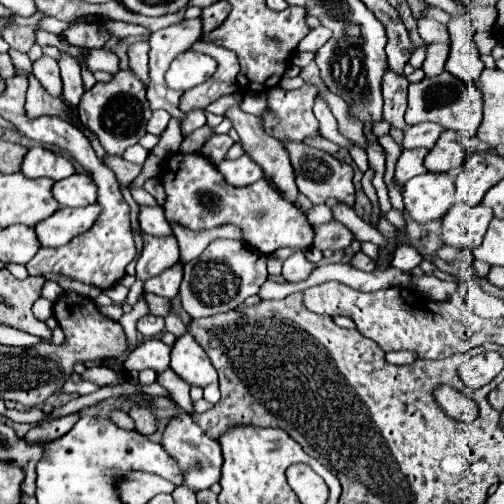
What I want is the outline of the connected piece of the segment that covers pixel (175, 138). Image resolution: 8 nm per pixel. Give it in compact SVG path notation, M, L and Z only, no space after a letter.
M171 120L169 126L165 128L165 132L161 134L161 140L159 144L151 150L157 158L167 158L167 156L173 156L175 152L179 152L179 144L183 140L183 134L179 130L179 122L177 120Z

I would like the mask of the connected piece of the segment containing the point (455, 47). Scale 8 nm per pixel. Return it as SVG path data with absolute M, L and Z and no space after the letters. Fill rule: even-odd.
M463 14L461 18L457 18L457 16L449 18L447 28L451 34L451 52L449 52L445 70L449 74L453 74L455 78L463 78L465 82L477 80L477 84L479 84L479 74L485 66L479 60L479 52L473 42L475 28L471 26L469 16ZM461 72L463 72L463 76L461 76Z

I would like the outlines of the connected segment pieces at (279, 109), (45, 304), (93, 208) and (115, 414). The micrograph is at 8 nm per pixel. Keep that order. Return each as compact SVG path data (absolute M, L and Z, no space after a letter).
M303 84L301 88L291 90L291 92L285 92L279 86L267 90L267 108L269 108L267 116L269 116L269 120L263 120L263 116L261 116L263 130L283 144L285 142L303 142L311 136L317 136L319 134L319 122L311 110L313 108L313 96L317 96L317 92L319 90L313 84Z
M40 297L32 307L33 314L39 320L46 321L53 316L53 303Z
M97 202L83 208L59 208L53 216L35 226L41 246L57 248L67 244L75 236L87 232L95 224L99 214L101 206Z
M111 410L109 412L109 420L113 422L113 424L117 424L119 428L125 428L125 430L135 430L135 424L133 424L133 420L123 412L123 410Z

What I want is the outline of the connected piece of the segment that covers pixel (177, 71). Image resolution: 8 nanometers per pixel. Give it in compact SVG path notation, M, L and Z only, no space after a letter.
M187 50L187 52L181 52L171 62L171 68L167 70L165 80L171 88L185 92L193 86L203 84L215 72L215 68L217 68L217 62L211 56L195 50Z

